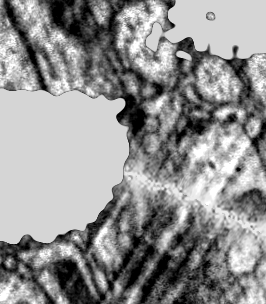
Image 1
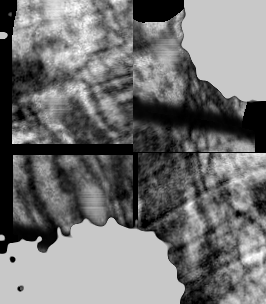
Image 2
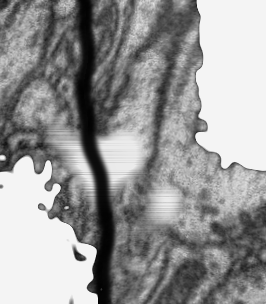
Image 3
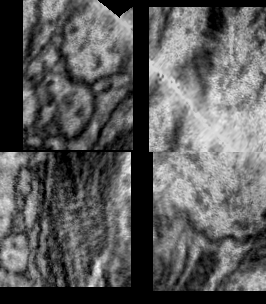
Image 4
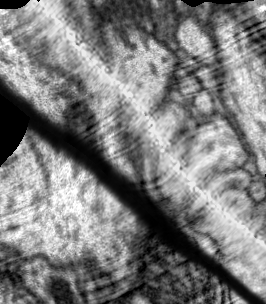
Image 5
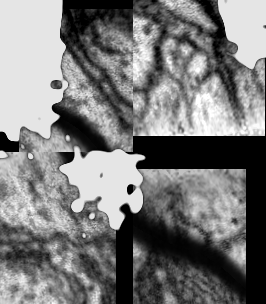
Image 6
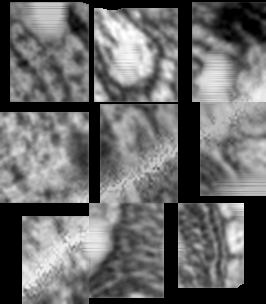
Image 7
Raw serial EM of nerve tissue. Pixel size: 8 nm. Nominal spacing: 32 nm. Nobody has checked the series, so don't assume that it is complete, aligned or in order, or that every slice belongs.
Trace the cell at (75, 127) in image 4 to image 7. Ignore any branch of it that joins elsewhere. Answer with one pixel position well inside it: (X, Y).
(163, 97)

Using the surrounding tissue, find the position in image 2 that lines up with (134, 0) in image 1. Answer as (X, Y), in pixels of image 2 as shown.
(144, 52)

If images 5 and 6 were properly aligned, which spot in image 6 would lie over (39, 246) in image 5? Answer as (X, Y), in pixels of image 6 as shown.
(53, 225)

